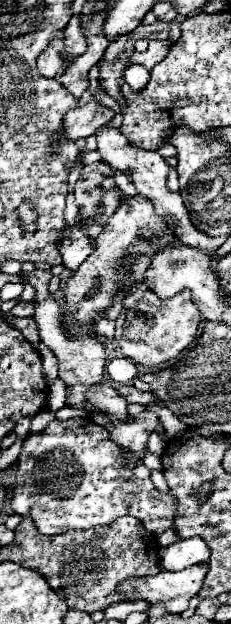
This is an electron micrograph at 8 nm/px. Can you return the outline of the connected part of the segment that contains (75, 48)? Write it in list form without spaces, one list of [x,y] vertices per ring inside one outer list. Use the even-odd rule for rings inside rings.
[[[73,16],[65,28],[65,64],[69,64],[69,60],[73,56],[81,56],[87,50],[87,42],[81,34],[81,16]]]

